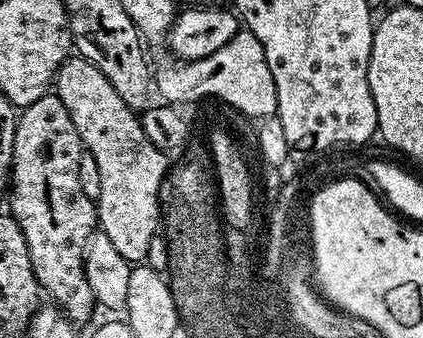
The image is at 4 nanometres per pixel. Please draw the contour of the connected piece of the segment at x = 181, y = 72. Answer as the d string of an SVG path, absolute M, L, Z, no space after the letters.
M248 31L238 32L219 51L198 61L169 59L166 65L156 66L155 89L169 103L177 101L201 101L213 97L245 114L249 119L262 119L276 114L277 92L275 79L271 79L271 67L267 67L267 55L263 55L263 43Z

